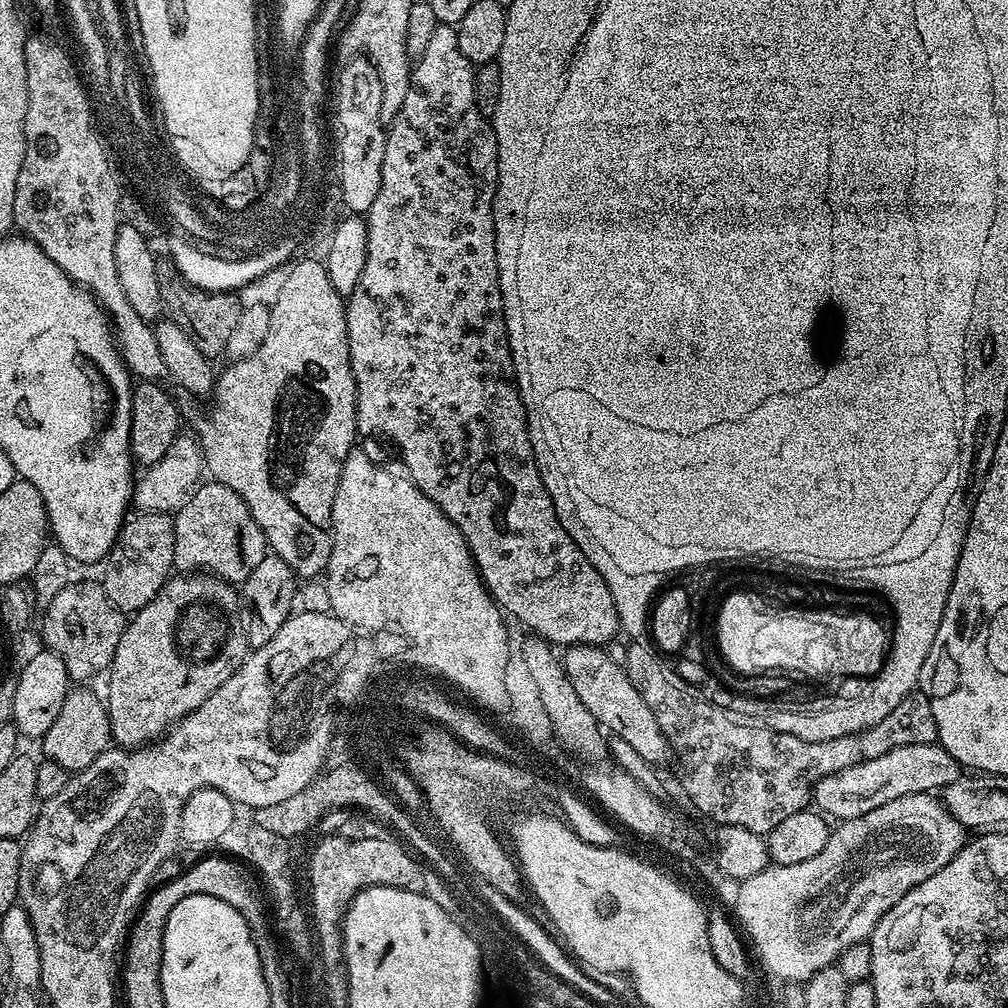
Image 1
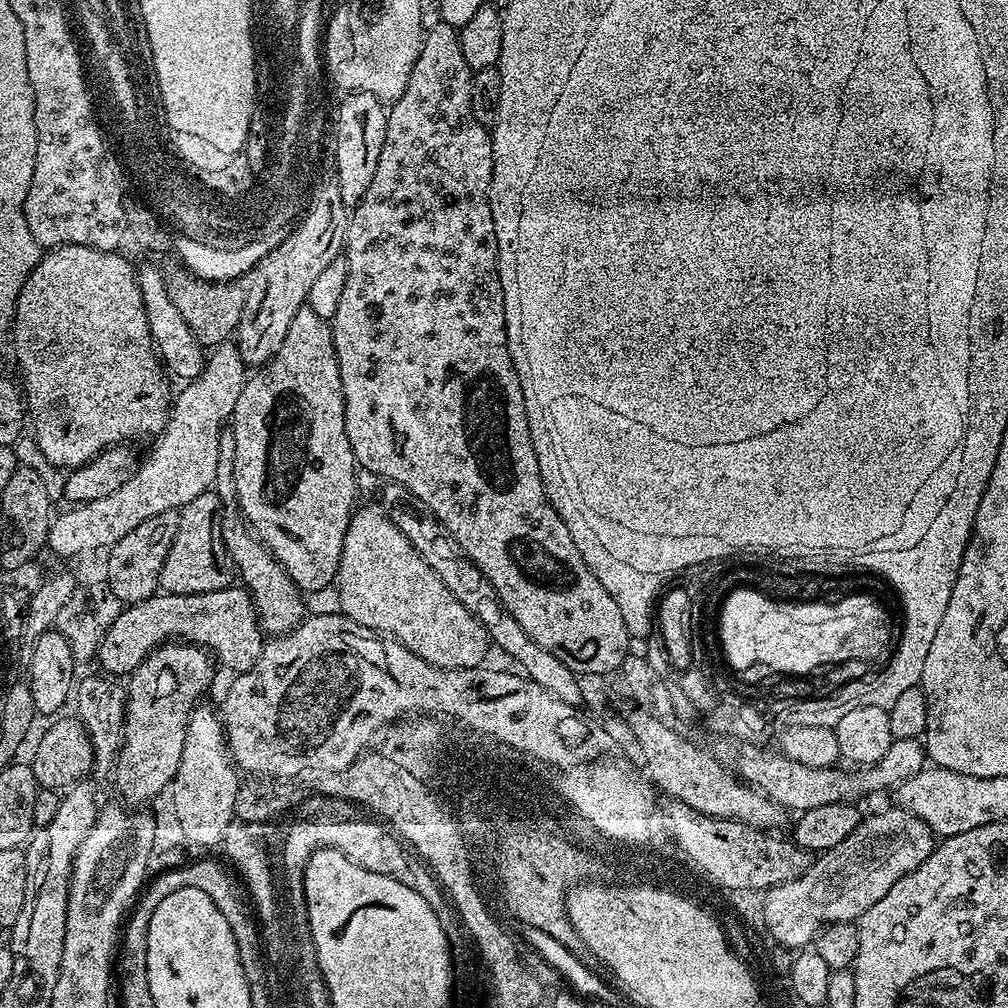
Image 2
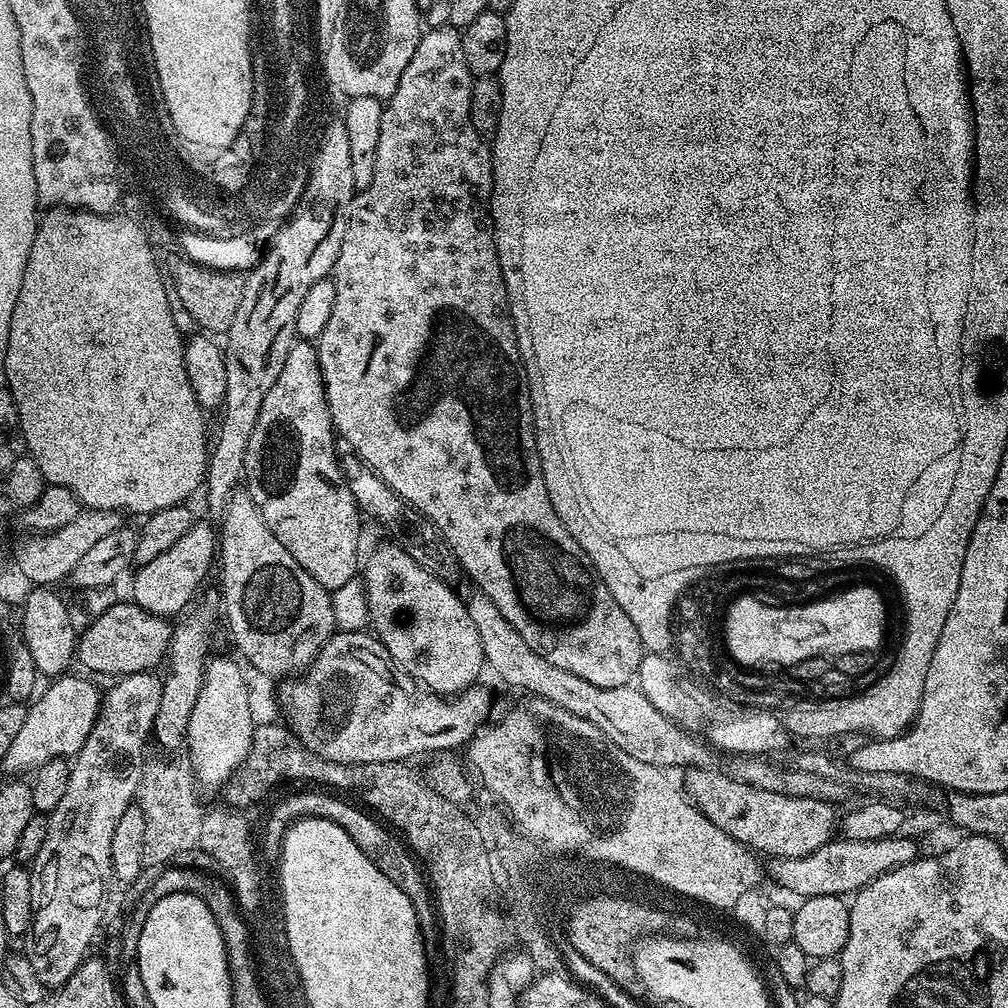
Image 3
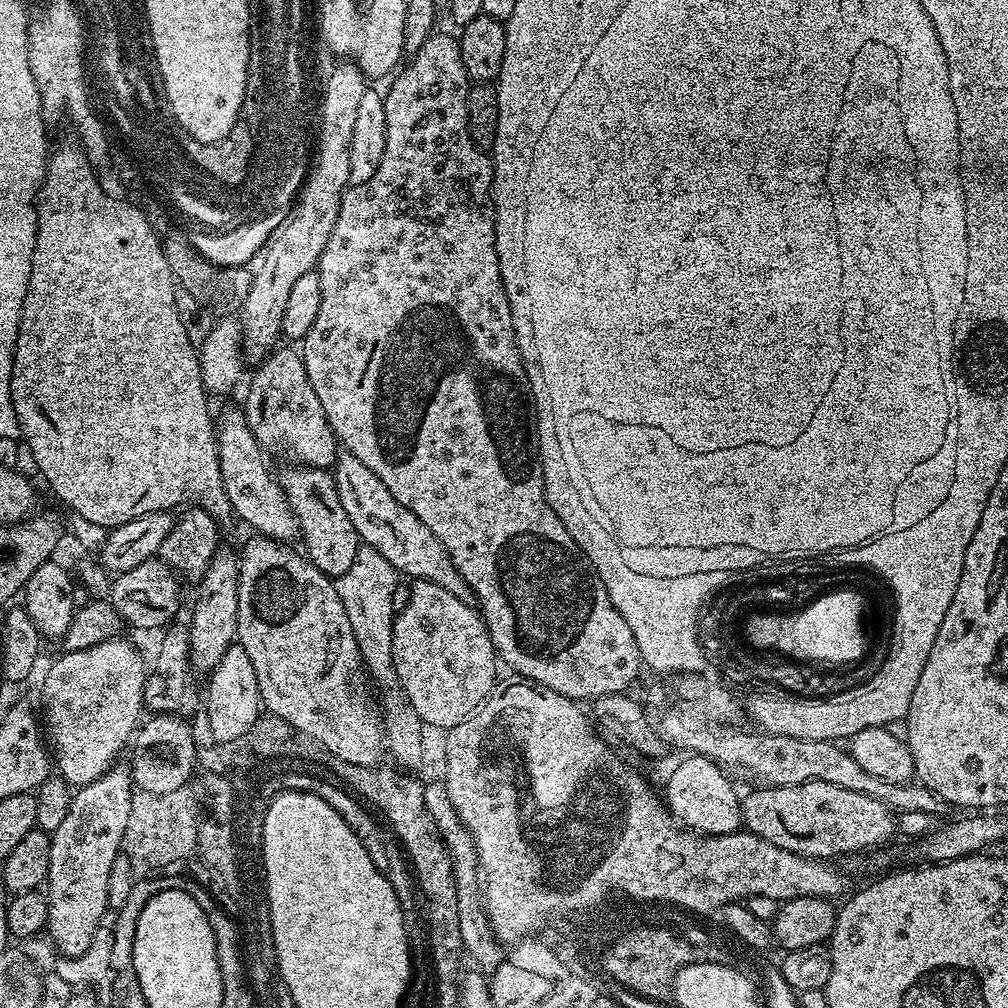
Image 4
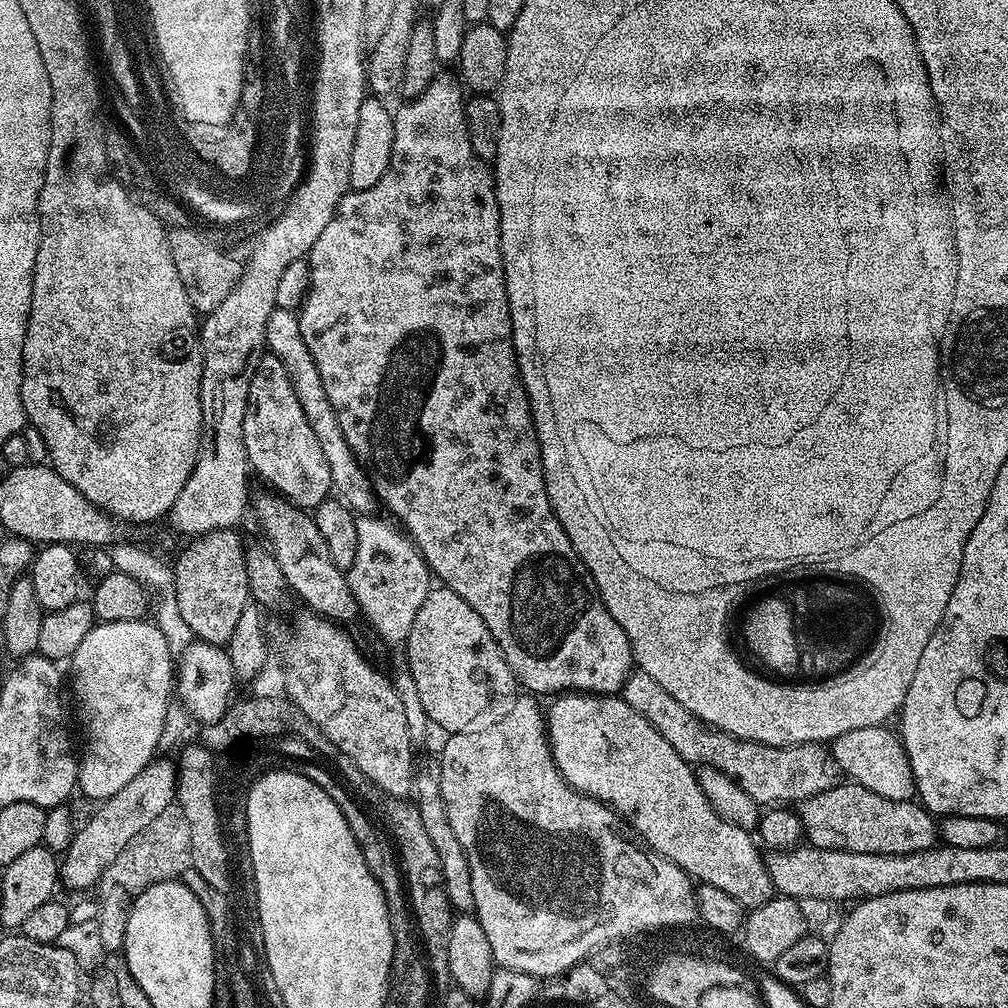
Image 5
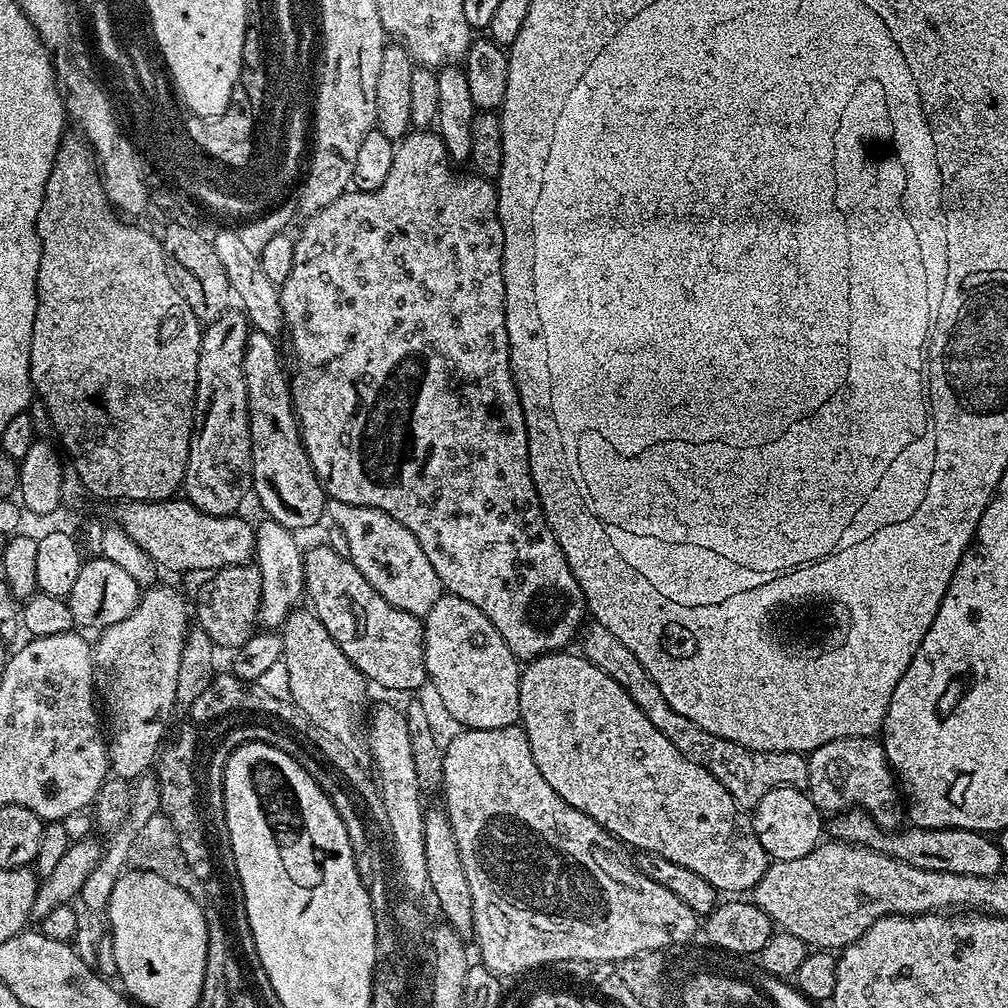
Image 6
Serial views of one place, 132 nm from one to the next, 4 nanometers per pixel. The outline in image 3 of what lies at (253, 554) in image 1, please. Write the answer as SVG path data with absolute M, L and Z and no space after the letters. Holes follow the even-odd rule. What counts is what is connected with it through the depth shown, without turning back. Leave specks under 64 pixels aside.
M193 523L192 528L186 530L186 534L182 534L174 546L170 546L170 550L135 569L137 572L132 580L131 599L142 606L142 610L155 616L172 618L172 615L175 617L183 613L197 599L196 591L203 586L204 579L211 572L213 575L218 560L218 534L213 525L208 524Z

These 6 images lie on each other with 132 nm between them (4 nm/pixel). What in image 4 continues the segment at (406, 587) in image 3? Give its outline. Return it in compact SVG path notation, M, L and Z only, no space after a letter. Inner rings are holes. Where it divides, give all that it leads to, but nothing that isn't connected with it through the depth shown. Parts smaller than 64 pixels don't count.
M417 580L411 586L412 593L405 604L403 601L394 622L394 670L406 698L410 698L410 706L418 710L420 721L429 729L447 730L458 726L472 715L497 687L496 648L475 607L463 604L461 600L454 598L454 594L450 594L450 590L434 586L434 582Z

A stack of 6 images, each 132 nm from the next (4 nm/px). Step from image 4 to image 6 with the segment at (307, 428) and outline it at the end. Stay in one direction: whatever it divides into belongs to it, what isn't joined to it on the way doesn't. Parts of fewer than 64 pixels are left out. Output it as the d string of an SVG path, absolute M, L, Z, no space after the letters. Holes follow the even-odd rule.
M255 330L249 331L244 352L244 377L248 395L248 417L250 418L250 438L252 439L252 487L260 504L265 508L267 519L276 520L282 526L293 530L312 528L326 516L326 497L324 488L310 466L310 458L304 449L300 437L300 423L296 421L296 412L292 409L292 390L289 377L284 376L280 365L280 352L276 349L277 341L273 337Z

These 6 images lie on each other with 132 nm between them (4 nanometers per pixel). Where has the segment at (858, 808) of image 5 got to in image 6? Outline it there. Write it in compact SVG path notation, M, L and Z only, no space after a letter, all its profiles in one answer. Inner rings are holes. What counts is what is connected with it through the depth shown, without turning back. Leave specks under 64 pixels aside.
M849 810L833 815L827 821L826 832L832 840L841 840L844 844L861 844L863 848L873 848L875 852L893 856L910 866L918 866L922 870L970 874L971 876L997 876L1006 863L1006 857L1000 852L997 841L983 832L961 828L918 828L915 826L889 830L883 828L878 822L874 822L869 812L863 810Z

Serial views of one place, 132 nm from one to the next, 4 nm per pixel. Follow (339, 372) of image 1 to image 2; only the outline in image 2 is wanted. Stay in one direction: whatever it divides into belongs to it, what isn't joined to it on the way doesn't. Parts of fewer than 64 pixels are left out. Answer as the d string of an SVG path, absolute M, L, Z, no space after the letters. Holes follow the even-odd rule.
M302 307L298 310L298 314L294 314L294 322L290 322L290 330L286 330L286 338L282 342L282 346L278 350L278 354L273 358L268 365L261 367L259 370L253 371L249 375L248 380L244 384L242 394L238 398L238 406L234 410L232 415L234 421L234 431L236 434L236 461L234 462L234 486L236 487L235 503L240 504L239 511L242 513L243 519L250 525L251 531L255 533L261 544L268 549L269 552L275 556L276 560L286 570L286 574L289 578L295 582L297 588L301 593L307 594L314 590L322 590L323 588L333 587L336 575L340 573L340 559L342 558L342 546L344 545L344 539L346 538L346 530L348 529L348 523L352 521L352 513L357 507L358 501L356 501L356 472L358 473L358 465L356 462L356 455L354 450L350 446L350 438L346 434L346 414L344 413L344 395L342 394L342 374L340 373L340 367L338 366L338 358L336 357L336 350L334 348L334 342L332 341L332 326L331 323L322 318L318 318L318 314L314 314L314 310L310 307Z

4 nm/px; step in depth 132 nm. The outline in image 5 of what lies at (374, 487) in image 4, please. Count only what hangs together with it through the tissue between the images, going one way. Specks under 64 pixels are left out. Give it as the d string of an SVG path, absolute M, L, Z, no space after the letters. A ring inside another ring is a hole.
M275 308L266 322L267 351L286 366L286 374L294 386L294 394L298 394L298 403L302 406L302 414L306 414L306 422L310 422L310 430L314 430L314 438L318 438L318 446L322 446L322 454L326 457L326 466L330 466L330 478L335 495L341 504L351 508L353 513L368 514L373 511L374 489L364 468L356 455L350 450L350 444L342 434L338 416L334 406L330 406L330 398L326 398L326 386L322 386L322 378L318 374L318 366L306 350L306 342L302 338L302 326L299 315L286 308Z

